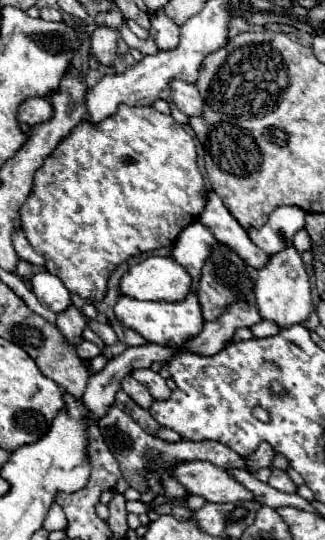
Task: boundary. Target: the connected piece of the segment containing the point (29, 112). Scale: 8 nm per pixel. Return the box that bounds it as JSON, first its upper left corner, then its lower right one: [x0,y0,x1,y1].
[18,99,54,125]

